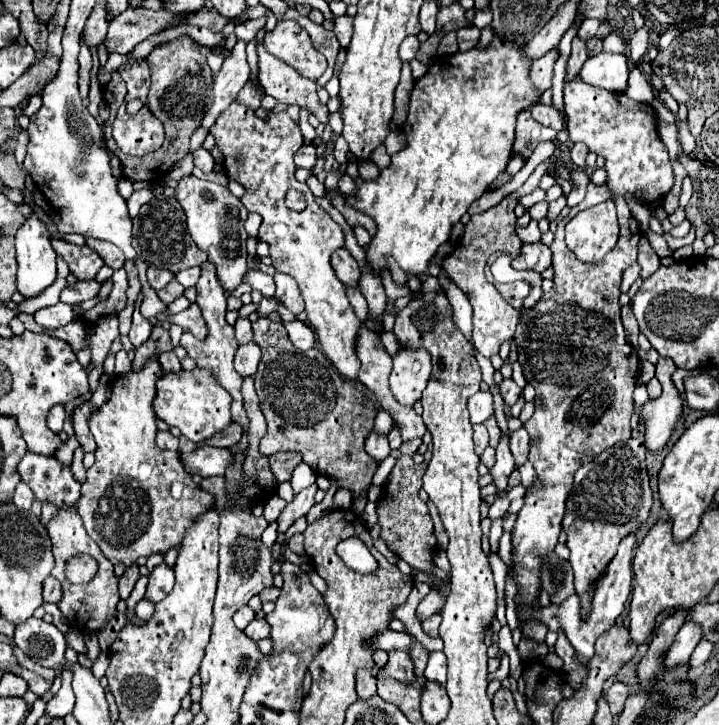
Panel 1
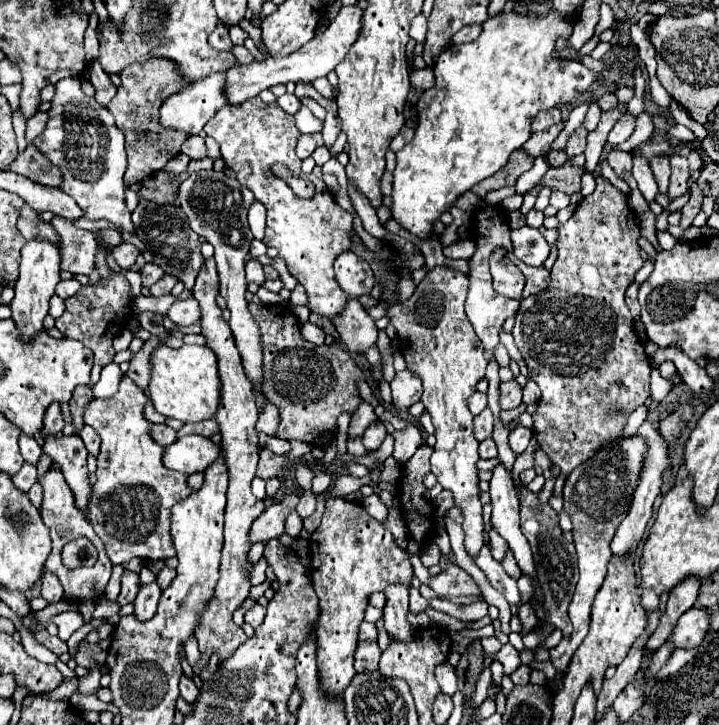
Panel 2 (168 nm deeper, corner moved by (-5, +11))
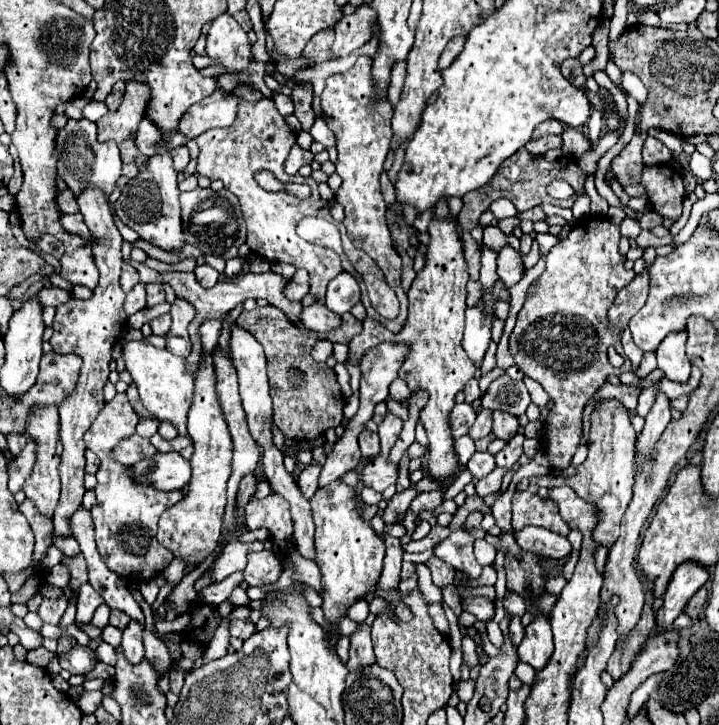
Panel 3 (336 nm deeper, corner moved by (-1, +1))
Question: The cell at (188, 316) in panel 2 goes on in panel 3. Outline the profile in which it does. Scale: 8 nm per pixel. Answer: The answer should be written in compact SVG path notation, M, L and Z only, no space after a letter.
M163 314L163 316L155 318L155 320L151 320L151 328L159 336L165 336L169 332L169 326L171 326L171 314Z

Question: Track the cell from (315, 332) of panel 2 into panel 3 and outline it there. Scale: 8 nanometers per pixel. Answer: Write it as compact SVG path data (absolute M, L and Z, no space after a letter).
M317 340L317 344L311 348L311 356L317 362L325 362L331 352L333 352L333 344L329 340Z

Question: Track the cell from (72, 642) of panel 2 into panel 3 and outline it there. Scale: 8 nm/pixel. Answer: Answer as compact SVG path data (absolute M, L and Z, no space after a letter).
M105 603L101 604L94 612L91 623L100 629L103 629L108 625L110 612L111 609Z

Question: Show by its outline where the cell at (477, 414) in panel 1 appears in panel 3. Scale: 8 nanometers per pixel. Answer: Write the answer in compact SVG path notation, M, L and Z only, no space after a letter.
M461 402L461 404L455 404L453 412L451 412L451 430L453 430L453 436L459 438L463 434L469 432L469 428L473 426L475 422L475 408L467 402Z

